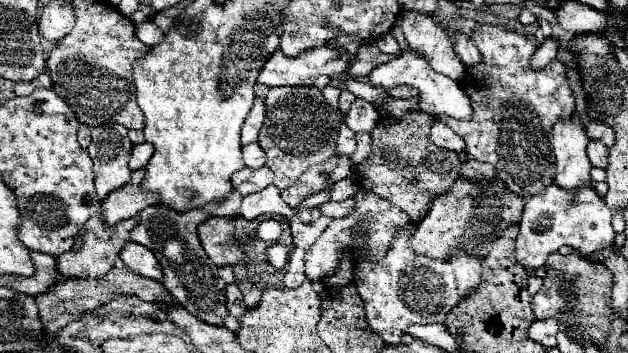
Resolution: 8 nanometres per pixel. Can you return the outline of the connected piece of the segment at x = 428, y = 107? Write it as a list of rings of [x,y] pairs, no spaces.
[[[405,50],[401,56],[395,56],[393,60],[377,66],[369,76],[367,76],[367,82],[373,84],[373,86],[379,86],[379,88],[393,88],[393,86],[399,86],[399,84],[409,84],[409,86],[415,86],[419,90],[418,104],[423,112],[431,114],[431,116],[437,116],[437,114],[449,114],[457,120],[471,120],[471,100],[467,98],[465,90],[461,88],[459,82],[451,80],[449,76],[445,74],[439,74],[435,72],[427,58],[421,56],[419,52],[413,52],[413,50]]]

